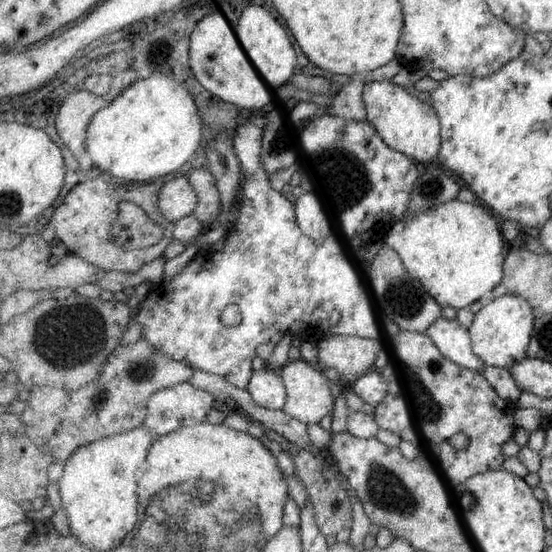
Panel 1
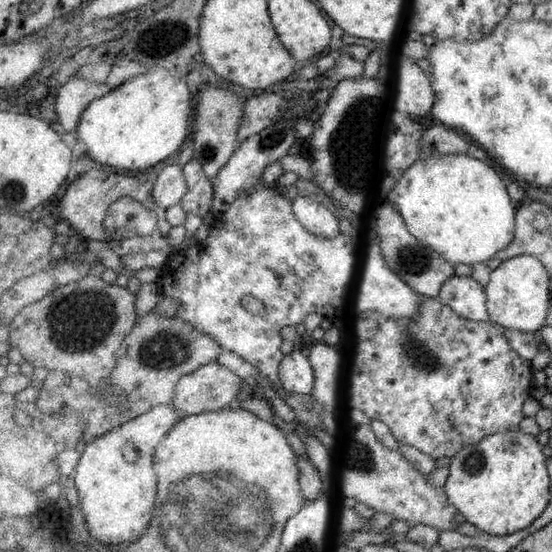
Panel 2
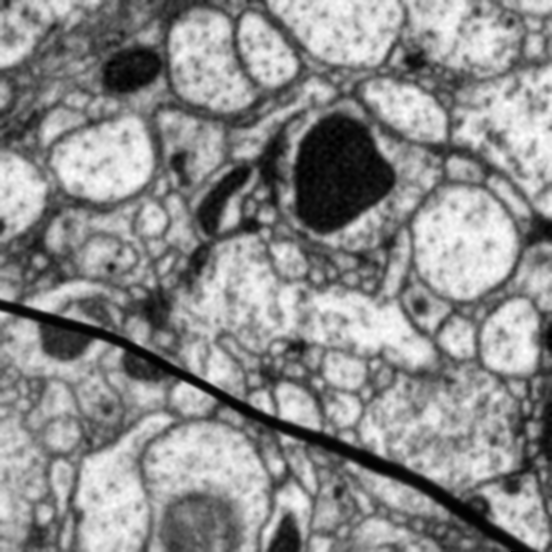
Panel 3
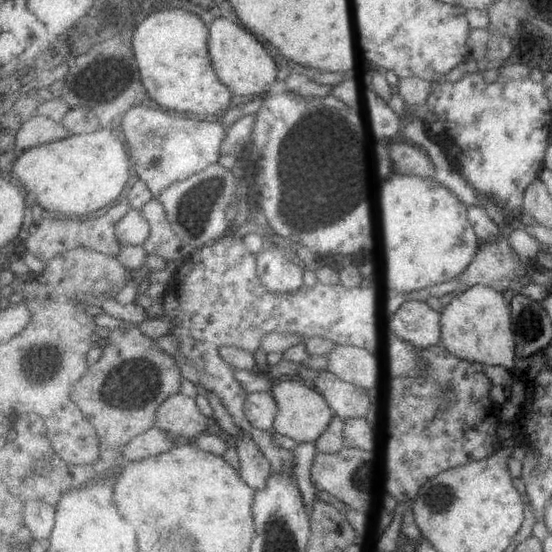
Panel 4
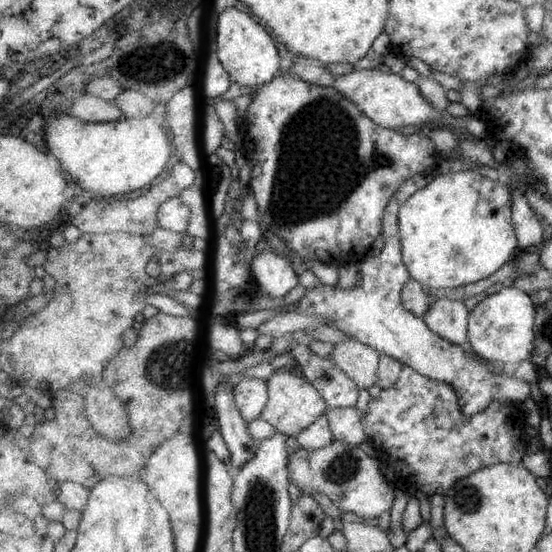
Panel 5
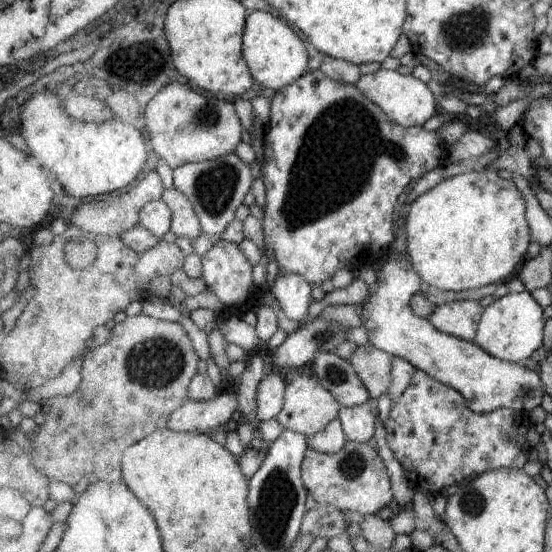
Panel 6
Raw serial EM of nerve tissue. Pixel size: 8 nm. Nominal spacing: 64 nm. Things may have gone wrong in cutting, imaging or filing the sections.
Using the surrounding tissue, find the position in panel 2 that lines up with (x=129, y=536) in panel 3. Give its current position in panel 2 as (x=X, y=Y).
(x=138, y=525)

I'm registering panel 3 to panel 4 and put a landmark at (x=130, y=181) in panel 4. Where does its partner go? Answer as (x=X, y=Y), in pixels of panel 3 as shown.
(x=152, y=173)

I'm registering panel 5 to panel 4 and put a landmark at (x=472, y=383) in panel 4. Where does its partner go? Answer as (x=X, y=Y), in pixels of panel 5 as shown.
(x=497, y=382)

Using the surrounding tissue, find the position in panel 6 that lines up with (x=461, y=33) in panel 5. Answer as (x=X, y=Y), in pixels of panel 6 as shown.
(x=470, y=33)

